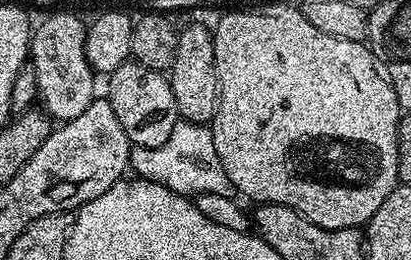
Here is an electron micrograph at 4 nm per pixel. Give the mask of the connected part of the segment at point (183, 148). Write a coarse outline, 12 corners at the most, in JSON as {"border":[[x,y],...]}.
{"border":[[181,119],[169,141],[132,146],[140,180],[183,196],[237,191],[210,128]]}

